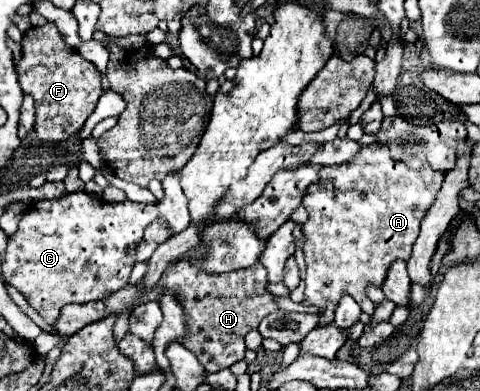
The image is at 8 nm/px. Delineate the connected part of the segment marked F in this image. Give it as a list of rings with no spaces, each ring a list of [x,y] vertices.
[[[53,23],[31,27],[21,41],[23,57],[17,67],[19,83],[25,93],[35,99],[35,131],[41,141],[63,141],[83,127],[93,113],[103,91],[99,69],[83,59],[61,39]]]

